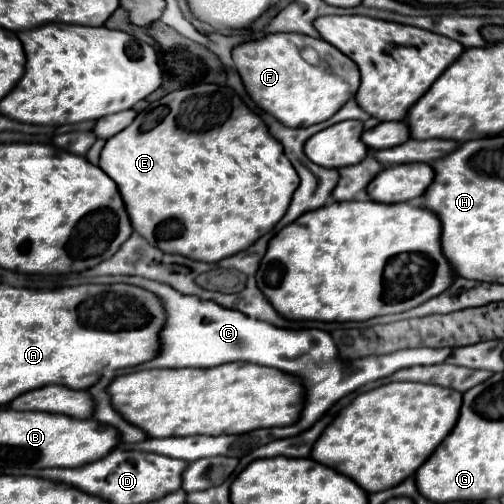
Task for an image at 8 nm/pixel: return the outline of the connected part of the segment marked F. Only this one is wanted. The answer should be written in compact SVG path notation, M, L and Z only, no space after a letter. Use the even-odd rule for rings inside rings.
M296 32L268 34L260 40L244 42L232 50L236 70L250 98L286 126L310 126L334 116L360 86L358 66L324 38L312 38ZM302 48L314 48L320 56L318 66L302 58Z

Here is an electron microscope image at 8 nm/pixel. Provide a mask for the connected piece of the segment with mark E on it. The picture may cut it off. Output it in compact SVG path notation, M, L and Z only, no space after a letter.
M240 100L224 124L206 132L182 130L176 124L174 112L148 132L128 126L106 142L98 166L116 182L138 234L164 252L182 254L200 262L218 262L252 246L254 240L270 232L282 218L298 188L298 174L286 158L282 144Z

